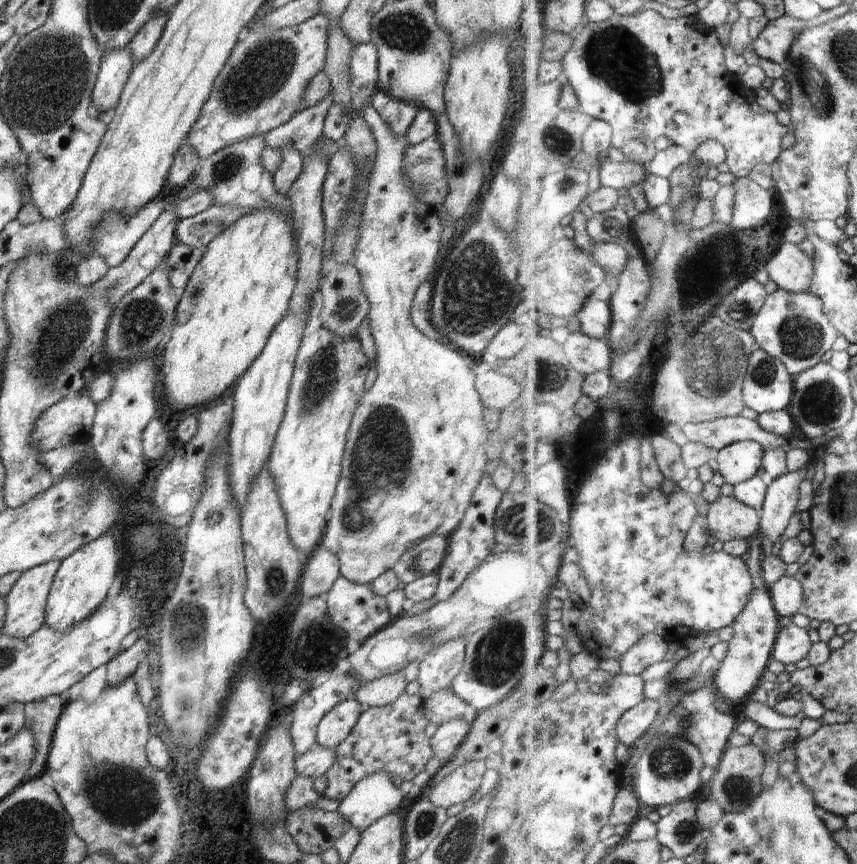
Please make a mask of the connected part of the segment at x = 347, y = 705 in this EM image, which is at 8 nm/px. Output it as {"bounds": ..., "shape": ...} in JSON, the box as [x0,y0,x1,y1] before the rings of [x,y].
{"bounds":[316,699,364,750],"shape":[[[346,699],[337,704],[318,723],[316,744],[334,750],[348,738],[364,709],[356,699]]]}

